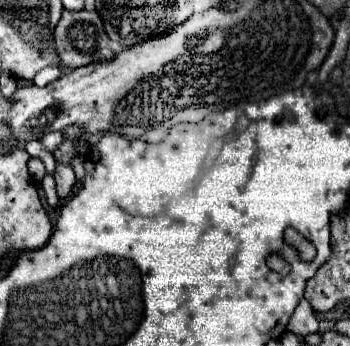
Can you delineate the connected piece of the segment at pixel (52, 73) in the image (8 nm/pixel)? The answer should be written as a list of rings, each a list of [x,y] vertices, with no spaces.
[[[49,66],[49,68],[45,68],[45,70],[41,70],[37,76],[35,76],[35,80],[33,80],[33,84],[35,86],[39,86],[39,88],[43,88],[45,84],[49,84],[49,82],[53,82],[53,80],[57,80],[61,74],[59,74],[59,70],[55,68],[55,66]]]

